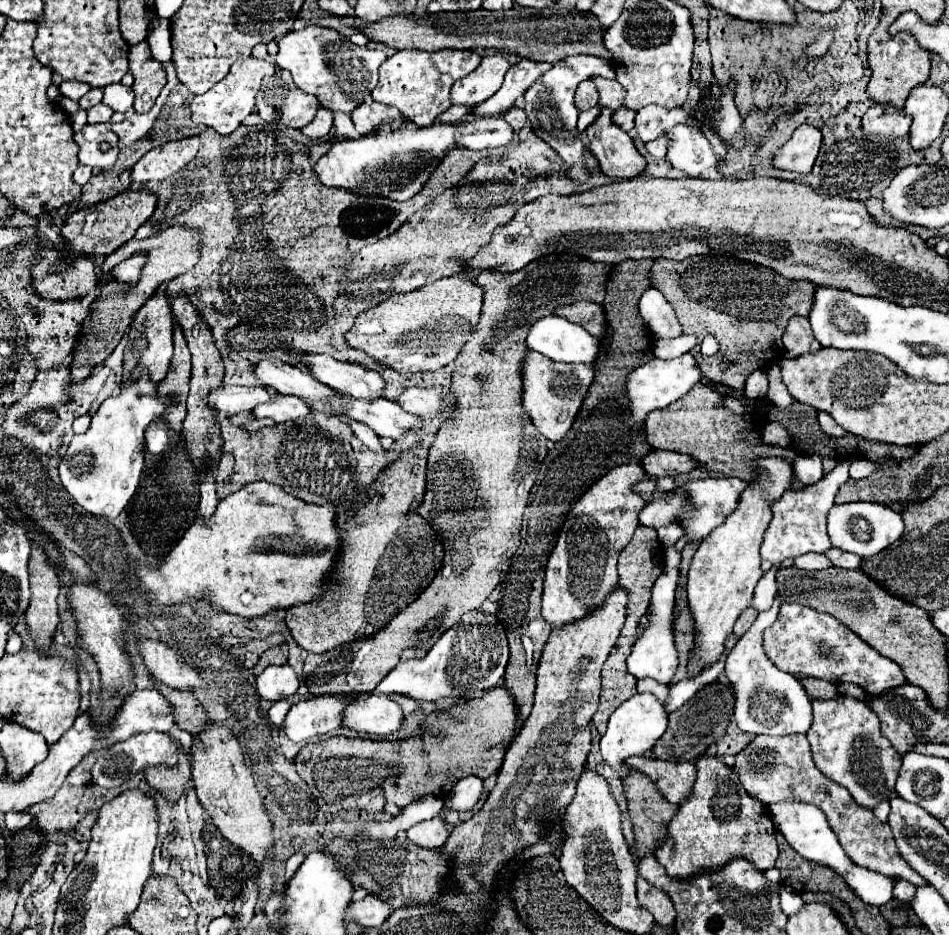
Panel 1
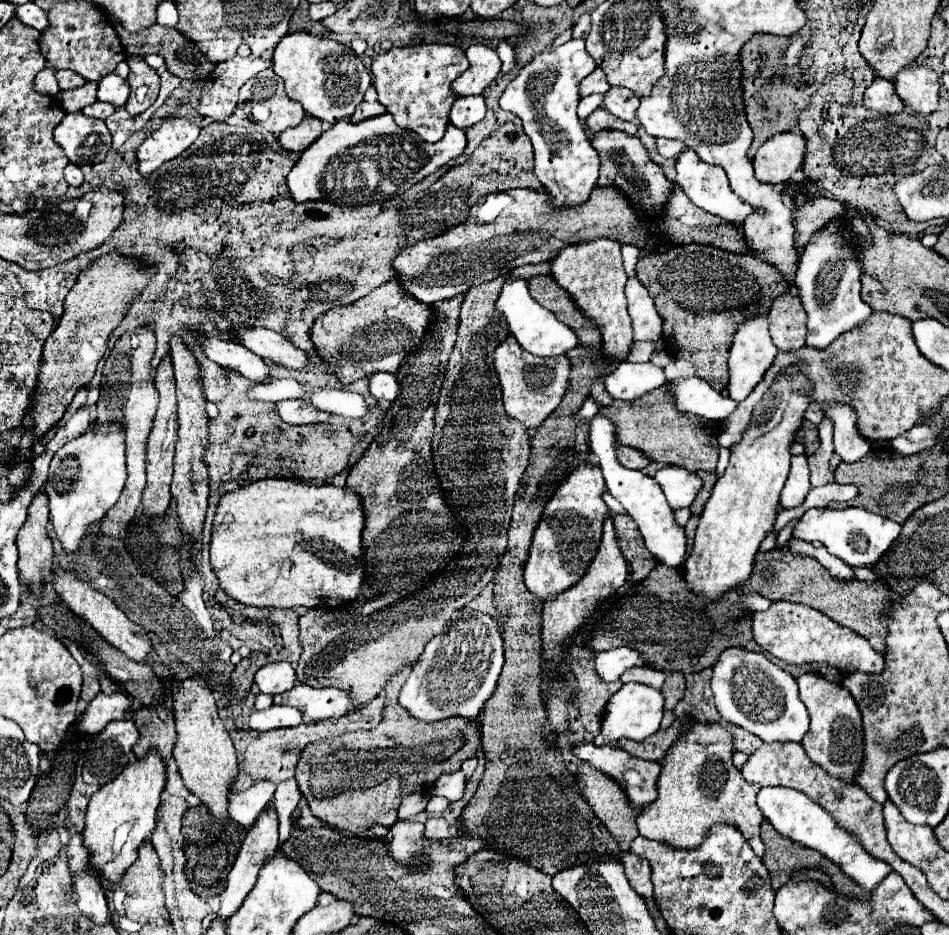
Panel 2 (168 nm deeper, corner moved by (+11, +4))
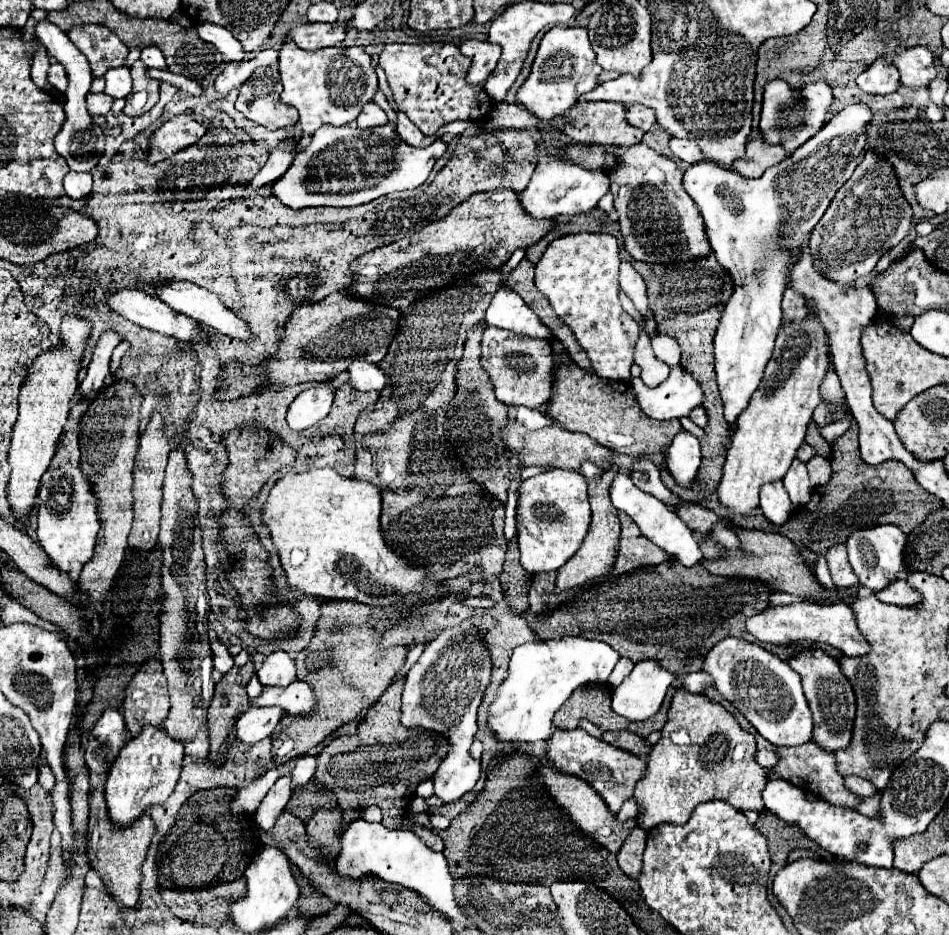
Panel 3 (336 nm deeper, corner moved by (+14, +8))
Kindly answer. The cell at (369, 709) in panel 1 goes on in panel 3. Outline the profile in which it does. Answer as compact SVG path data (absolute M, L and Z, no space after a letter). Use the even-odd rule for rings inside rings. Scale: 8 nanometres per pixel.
M295 681L289 687L265 687L261 697L255 699L251 705L255 707L277 705L285 709L289 715L313 715L317 707L317 699L309 683Z

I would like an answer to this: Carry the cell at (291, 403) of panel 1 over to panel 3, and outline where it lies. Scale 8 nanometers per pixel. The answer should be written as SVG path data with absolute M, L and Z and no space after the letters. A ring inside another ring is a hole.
M317 385L317 387L311 387L311 389L299 393L287 411L289 427L295 431L313 427L323 417L327 417L331 403L333 403L331 385Z

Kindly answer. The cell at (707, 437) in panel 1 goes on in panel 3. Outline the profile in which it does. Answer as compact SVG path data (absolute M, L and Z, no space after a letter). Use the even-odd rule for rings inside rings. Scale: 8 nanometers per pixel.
M563 359L563 367L555 371L553 377L553 397L547 405L547 415L563 423L569 431L579 431L595 439L597 443L609 447L615 453L625 453L631 457L651 455L667 451L673 437L683 429L679 419L655 421L649 419L633 395L629 383L607 381L595 373L583 371L569 359Z

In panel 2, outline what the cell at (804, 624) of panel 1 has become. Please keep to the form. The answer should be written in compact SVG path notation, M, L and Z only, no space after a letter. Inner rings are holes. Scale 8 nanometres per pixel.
M776 601L772 607L764 613L754 613L754 623L752 623L752 633L754 641L770 655L792 663L792 665L802 665L802 663L832 663L840 669L842 675L850 675L854 671L864 671L864 673L880 673L884 669L884 657L878 653L864 637L858 633L850 631L848 627L838 625L824 613L790 603L790 601Z

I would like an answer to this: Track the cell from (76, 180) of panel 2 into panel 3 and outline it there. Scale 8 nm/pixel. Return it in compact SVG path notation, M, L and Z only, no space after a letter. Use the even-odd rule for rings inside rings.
M69 171L65 175L65 193L73 199L85 197L91 193L91 173L77 173L77 171Z

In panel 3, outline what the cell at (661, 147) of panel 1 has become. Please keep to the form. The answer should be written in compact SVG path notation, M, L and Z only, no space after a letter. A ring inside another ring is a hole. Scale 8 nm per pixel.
M671 137L669 139L669 149L673 151L673 155L685 163L697 163L705 157L701 157L701 151L697 151L697 145L695 143L689 143L685 139L677 139L677 137Z

